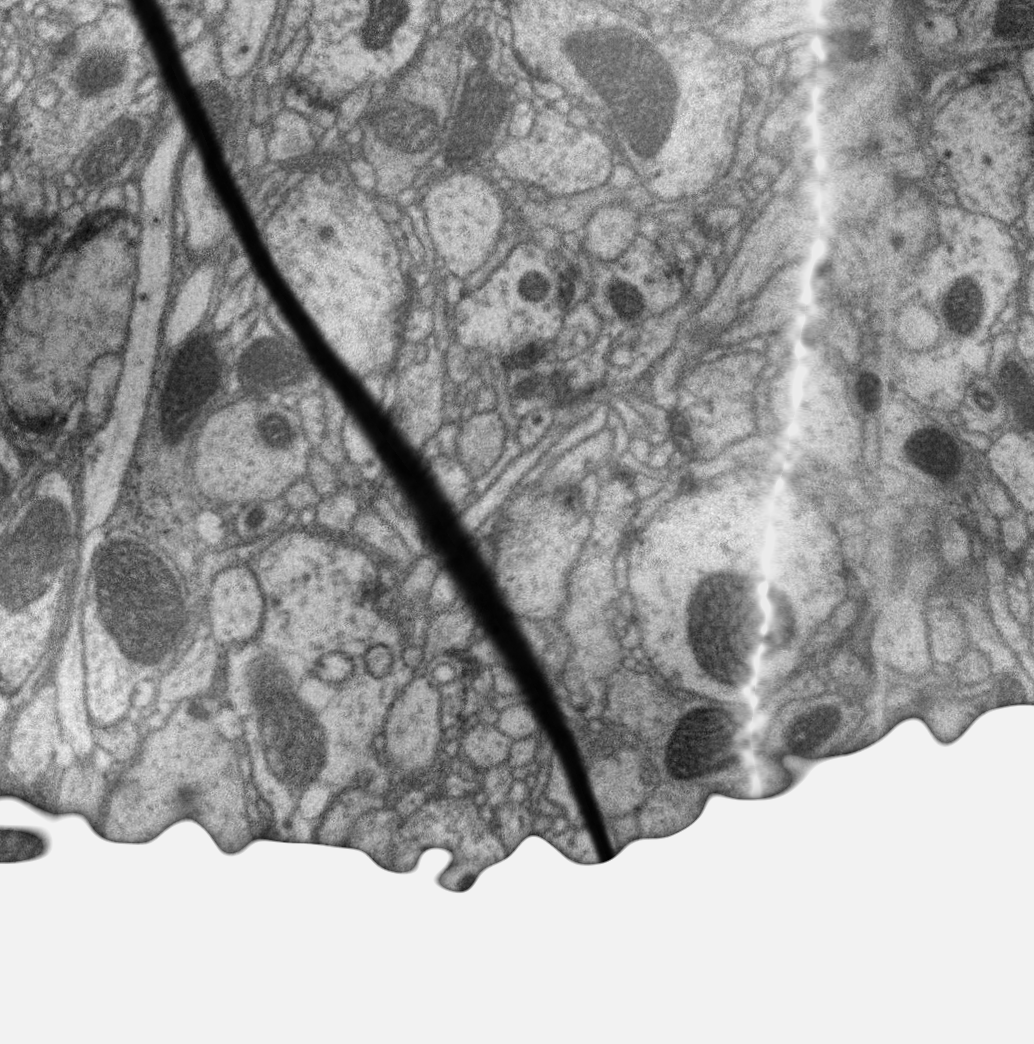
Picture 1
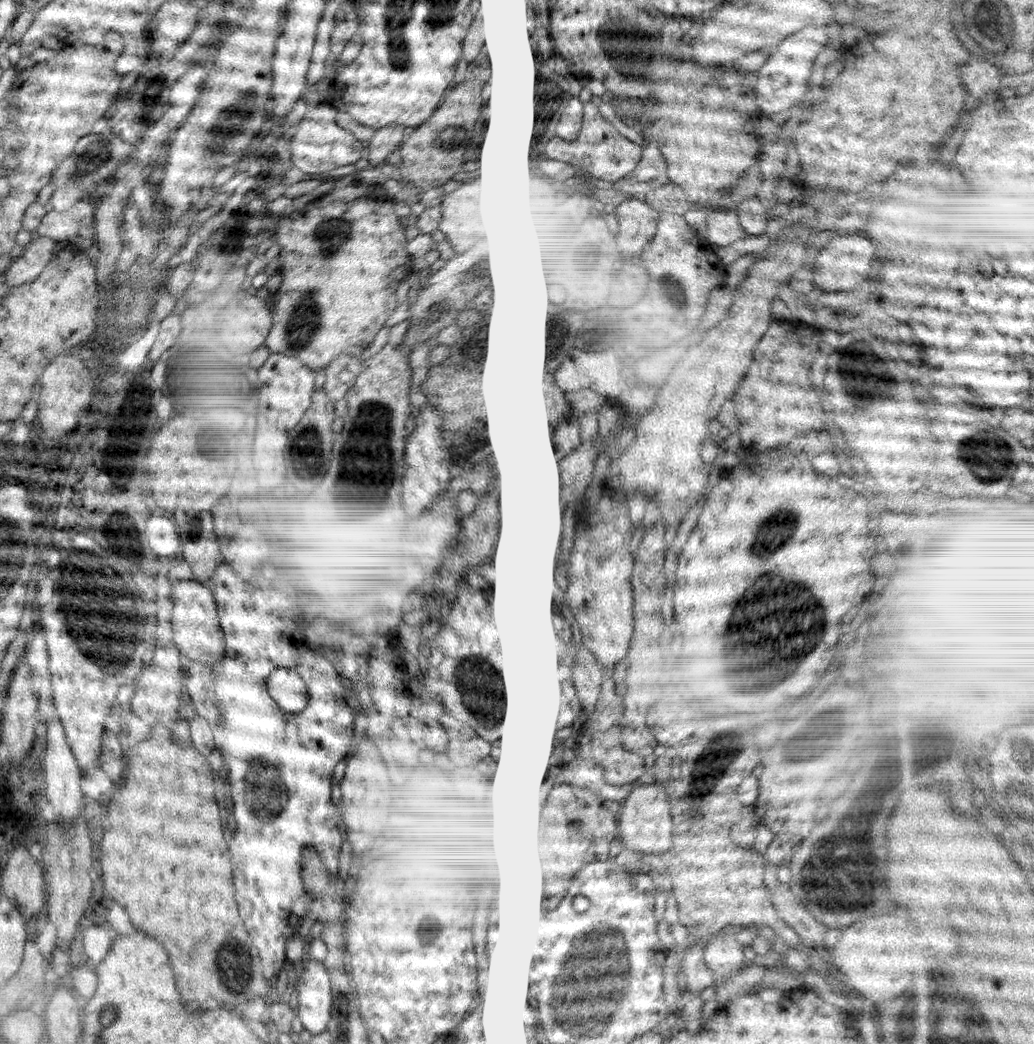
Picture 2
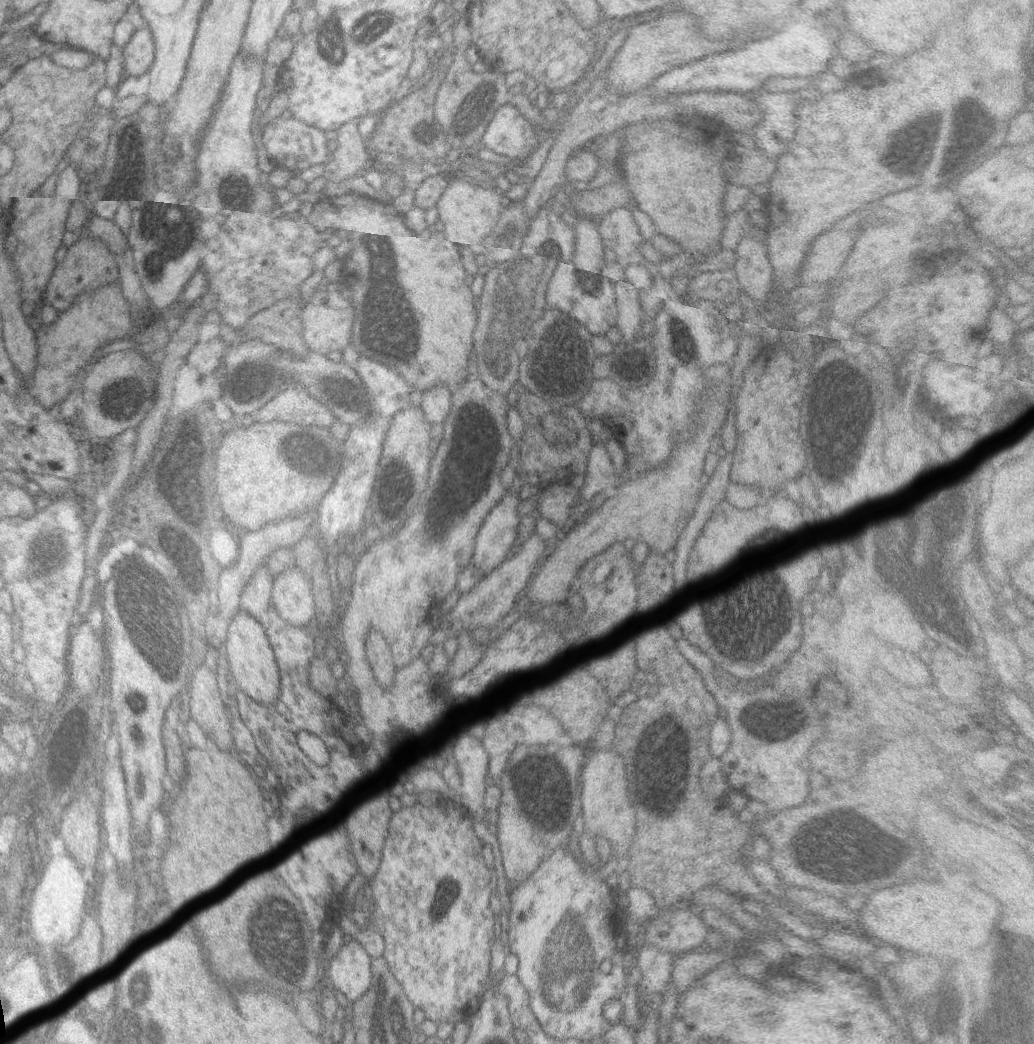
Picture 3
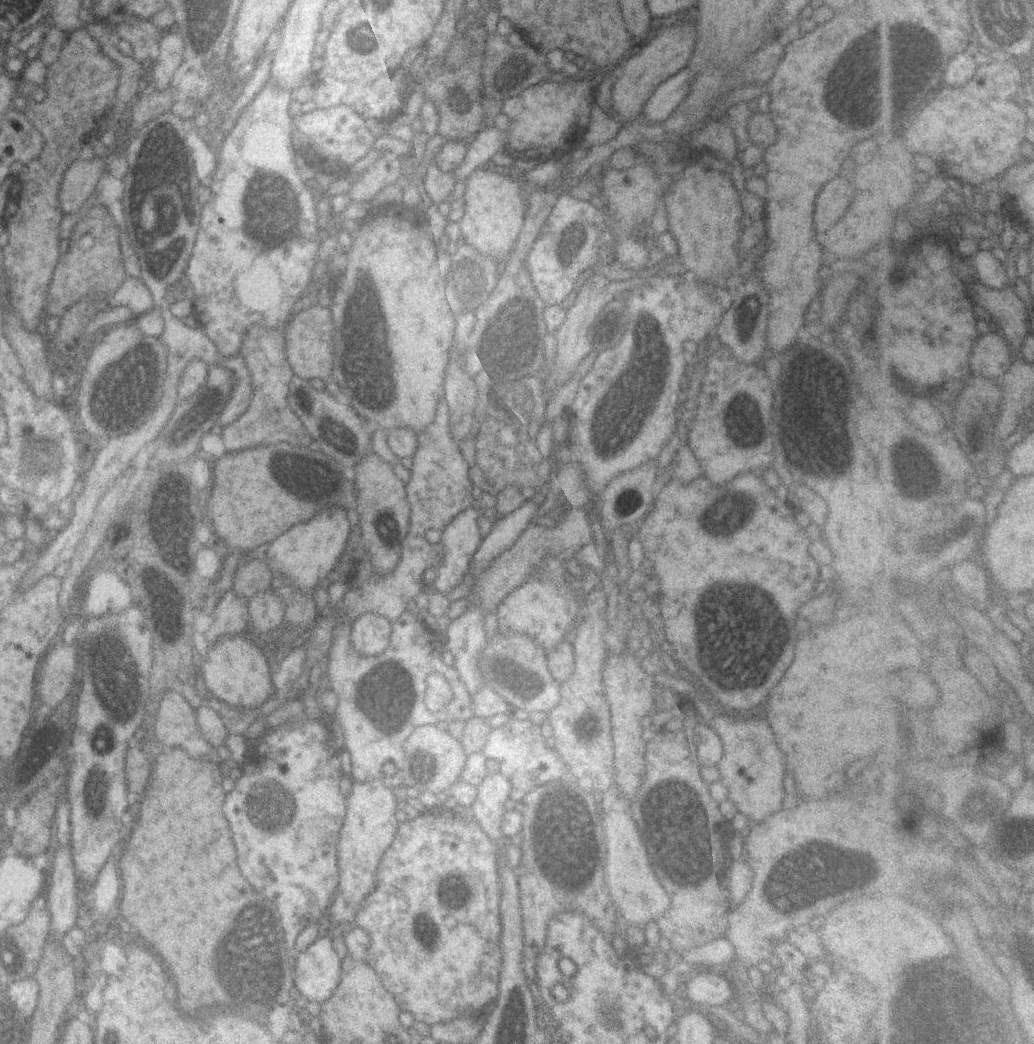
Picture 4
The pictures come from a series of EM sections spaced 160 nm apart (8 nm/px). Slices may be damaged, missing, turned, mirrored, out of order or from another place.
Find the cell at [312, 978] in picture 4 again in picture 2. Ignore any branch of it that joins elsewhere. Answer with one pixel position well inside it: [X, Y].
[314, 984]

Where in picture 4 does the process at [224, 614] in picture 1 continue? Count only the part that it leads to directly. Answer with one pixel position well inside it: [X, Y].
[236, 671]

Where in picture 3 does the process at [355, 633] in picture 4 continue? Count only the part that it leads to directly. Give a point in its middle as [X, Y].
[381, 662]

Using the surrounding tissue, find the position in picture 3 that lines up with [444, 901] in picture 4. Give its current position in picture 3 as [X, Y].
[442, 893]

